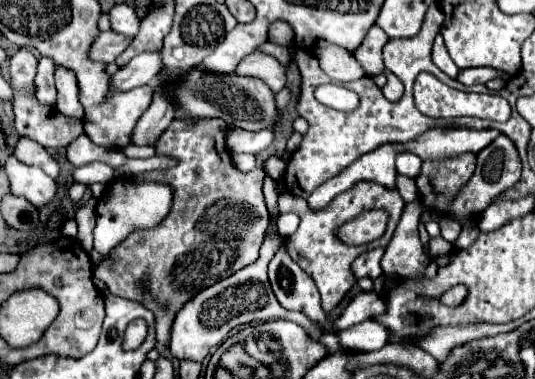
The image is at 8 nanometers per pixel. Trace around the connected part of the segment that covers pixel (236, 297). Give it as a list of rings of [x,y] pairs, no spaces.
[[[270,231],[266,233],[264,245],[260,249],[260,257],[236,271],[234,275],[230,275],[228,279],[222,279],[220,283],[214,283],[212,287],[200,291],[200,295],[196,295],[196,299],[192,299],[192,303],[188,303],[188,307],[182,307],[180,313],[176,315],[174,323],[172,323],[172,341],[170,341],[170,353],[172,357],[176,357],[178,361],[198,361],[202,363],[204,357],[210,353],[212,347],[220,345],[226,335],[244,323],[252,323],[252,321],[270,321],[270,319],[288,319],[290,311],[284,309],[278,299],[272,295],[272,287],[268,283],[268,275],[266,275],[266,267],[268,261],[272,259],[274,251],[276,251],[276,243],[280,243],[280,235],[270,235]]]

